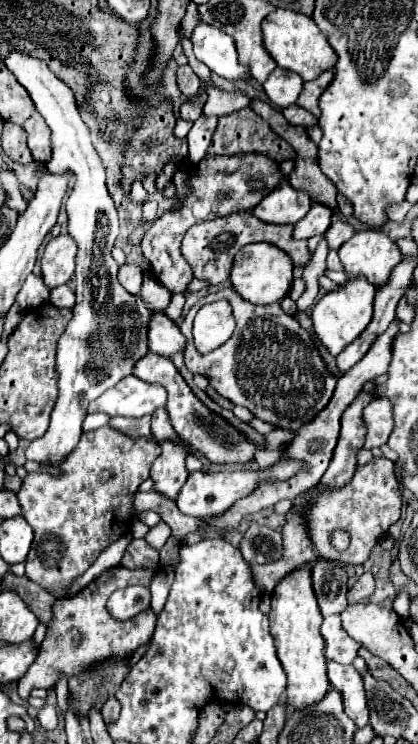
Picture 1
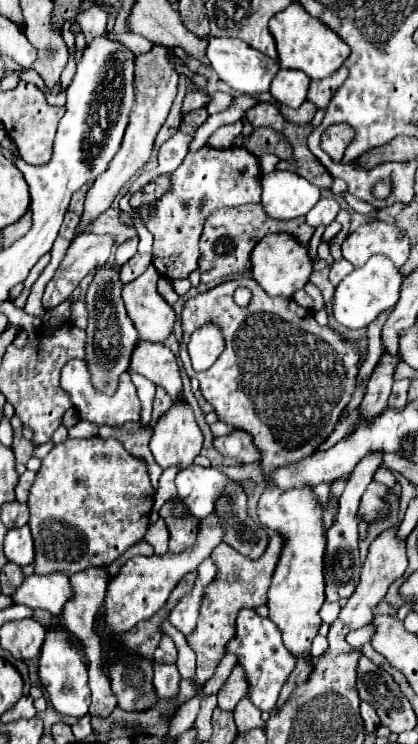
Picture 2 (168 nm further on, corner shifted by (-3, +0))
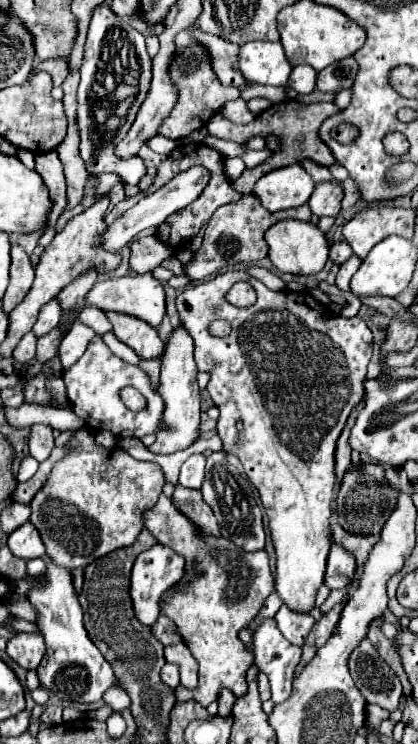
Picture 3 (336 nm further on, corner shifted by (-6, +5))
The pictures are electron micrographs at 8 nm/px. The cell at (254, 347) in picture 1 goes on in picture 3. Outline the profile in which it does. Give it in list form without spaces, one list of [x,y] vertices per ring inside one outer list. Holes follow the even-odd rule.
[[[227,271],[197,287],[185,289],[177,297],[177,311],[183,327],[195,341],[198,371],[211,375],[207,391],[221,413],[217,431],[223,439],[223,449],[239,457],[247,477],[257,487],[269,517],[269,531],[277,553],[275,591],[289,609],[309,613],[315,607],[317,591],[323,585],[327,553],[333,543],[329,517],[333,513],[331,499],[335,495],[335,443],[351,409],[363,397],[363,381],[373,351],[373,333],[363,319],[335,315],[307,291],[271,291],[247,271]],[[237,281],[247,281],[257,289],[257,303],[253,307],[237,309],[227,301],[225,295]],[[285,295],[287,301],[283,311]],[[215,319],[231,323],[231,333],[227,337],[213,337],[209,333],[209,325]],[[283,331],[285,337],[289,337],[289,353],[283,353]],[[239,421],[243,423],[243,431],[237,431]]]

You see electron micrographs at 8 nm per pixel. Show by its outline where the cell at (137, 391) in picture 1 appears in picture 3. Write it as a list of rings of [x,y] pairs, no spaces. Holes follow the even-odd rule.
[[[93,337],[83,357],[63,373],[63,381],[67,385],[67,397],[69,397],[71,409],[81,419],[85,419],[87,427],[97,431],[107,429],[117,437],[137,437],[137,439],[157,431],[159,417],[163,413],[163,399],[159,397],[159,393],[155,393],[149,387],[149,377],[139,367],[129,365],[121,361],[117,355],[113,355],[101,337]],[[127,385],[139,389],[139,393],[147,399],[145,409],[131,411],[123,405],[123,401],[119,399],[119,391]]]

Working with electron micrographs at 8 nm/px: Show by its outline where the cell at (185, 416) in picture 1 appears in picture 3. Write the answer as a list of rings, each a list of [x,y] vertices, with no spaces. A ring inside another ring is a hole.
[[[107,313],[107,317],[113,325],[113,333],[117,335],[117,339],[129,345],[141,359],[161,359],[165,341],[161,341],[157,329],[121,313]]]

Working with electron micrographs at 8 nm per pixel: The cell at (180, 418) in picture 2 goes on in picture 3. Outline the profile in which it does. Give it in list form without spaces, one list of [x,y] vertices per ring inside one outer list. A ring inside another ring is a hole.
[[[179,327],[173,331],[165,353],[161,357],[161,389],[165,411],[161,415],[161,427],[157,431],[155,443],[149,447],[153,453],[175,453],[187,449],[199,439],[199,387],[197,387],[197,367],[193,361],[193,341],[189,333]]]

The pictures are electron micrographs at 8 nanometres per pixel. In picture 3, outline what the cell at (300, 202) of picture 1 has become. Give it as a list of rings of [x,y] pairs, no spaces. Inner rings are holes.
[[[301,165],[281,167],[263,175],[253,193],[261,199],[261,205],[271,213],[301,207],[309,201],[315,183]]]

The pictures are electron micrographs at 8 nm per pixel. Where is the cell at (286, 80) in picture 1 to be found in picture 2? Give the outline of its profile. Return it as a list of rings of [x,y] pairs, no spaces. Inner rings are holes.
[[[280,70],[272,80],[270,94],[290,108],[298,108],[306,100],[310,78],[300,70]]]

